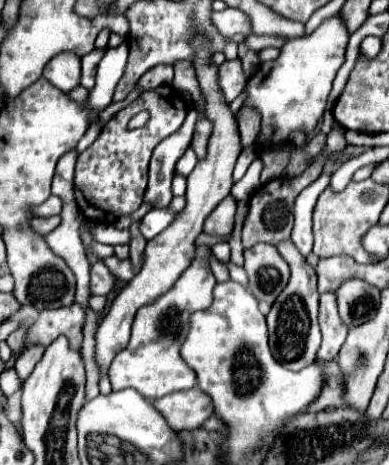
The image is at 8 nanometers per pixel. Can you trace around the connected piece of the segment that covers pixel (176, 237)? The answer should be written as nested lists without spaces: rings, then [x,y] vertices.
[[[198,36],[194,40],[194,48],[196,48],[194,68],[196,68],[196,74],[198,74],[198,82],[200,82],[202,94],[206,98],[206,116],[214,124],[214,130],[212,130],[212,136],[210,136],[210,142],[208,142],[208,154],[206,154],[206,158],[202,162],[196,164],[196,168],[188,176],[184,210],[180,210],[176,214],[174,222],[164,232],[160,232],[156,238],[152,238],[148,242],[148,246],[146,246],[146,260],[144,260],[142,270],[116,296],[108,316],[98,326],[94,360],[98,364],[100,376],[106,376],[114,356],[120,350],[126,348],[126,344],[130,340],[130,326],[134,322],[134,316],[136,316],[138,308],[142,308],[146,304],[152,304],[154,300],[164,296],[176,284],[176,280],[180,278],[184,268],[190,266],[190,262],[194,258],[194,240],[202,232],[204,220],[230,194],[230,188],[232,188],[232,170],[234,170],[236,158],[240,154],[238,124],[234,124],[234,114],[228,110],[226,100],[222,100],[222,92],[218,92],[218,86],[216,86],[216,66],[212,66],[212,62],[210,62],[212,50],[208,50],[208,40]]]

